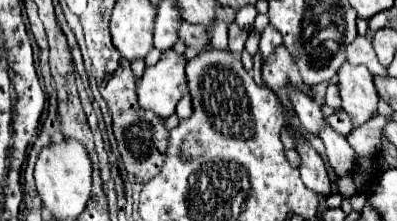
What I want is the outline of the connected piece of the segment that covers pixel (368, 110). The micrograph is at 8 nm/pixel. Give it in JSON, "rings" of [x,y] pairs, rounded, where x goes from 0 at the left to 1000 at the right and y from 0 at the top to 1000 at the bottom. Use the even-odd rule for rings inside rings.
{"rings":[[[866,285],[851,321],[851,394],[861,484],[892,548],[892,575],[922,557],[952,475],[952,421],[937,376],[937,339],[912,294]]]}

